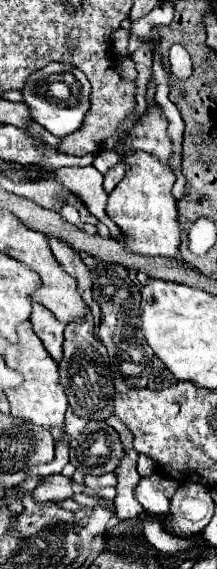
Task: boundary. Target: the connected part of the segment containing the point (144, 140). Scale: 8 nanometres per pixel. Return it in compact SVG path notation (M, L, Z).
M158 104L148 106L140 122L128 132L124 146L118 146L118 150L126 150L126 146L134 150L144 150L158 156L164 164L168 164L172 156L172 142L166 136L166 128L168 128L168 120L162 114L160 106Z

